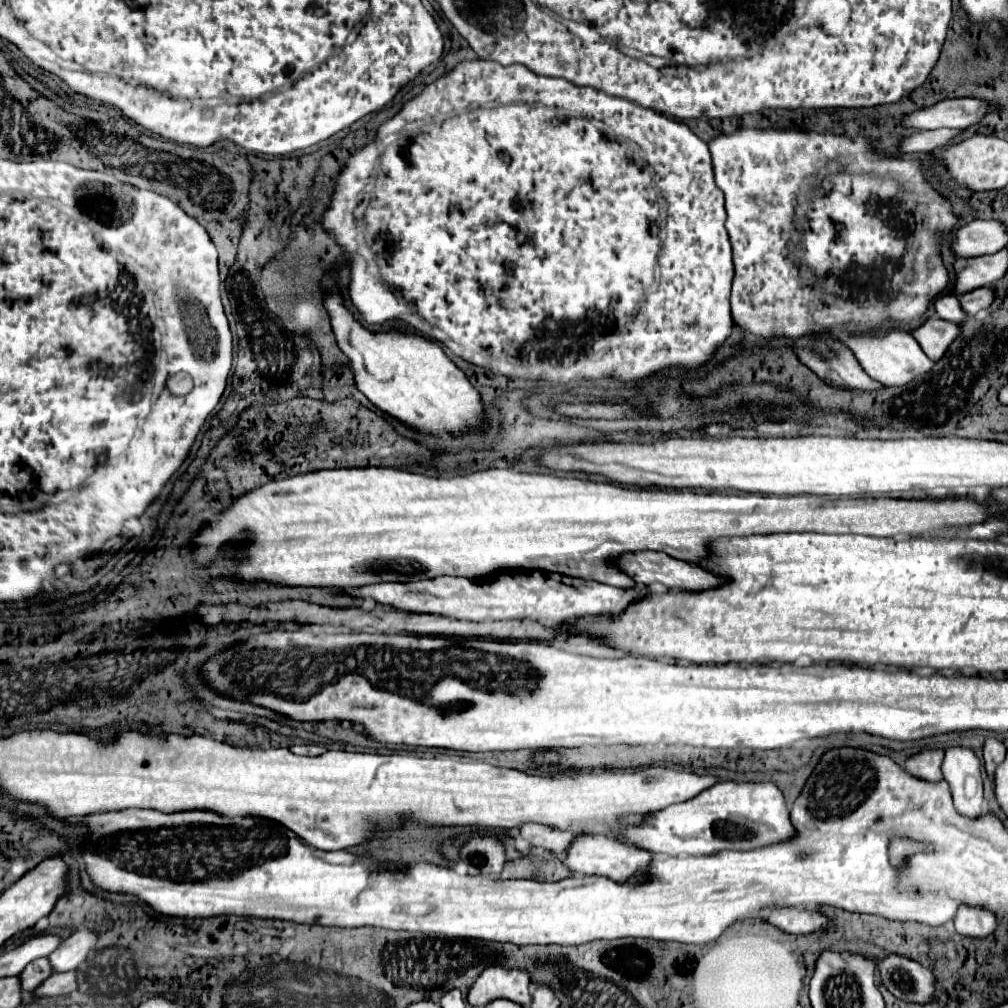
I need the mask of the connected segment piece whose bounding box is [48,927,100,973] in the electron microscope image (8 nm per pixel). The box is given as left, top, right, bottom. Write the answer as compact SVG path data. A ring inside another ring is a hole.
M82 927L82 929L74 931L70 937L66 937L62 941L62 945L48 957L54 967L54 973L72 971L80 963L84 963L84 959L92 951L92 947L96 947L98 937L100 937L100 931L88 929L88 927Z

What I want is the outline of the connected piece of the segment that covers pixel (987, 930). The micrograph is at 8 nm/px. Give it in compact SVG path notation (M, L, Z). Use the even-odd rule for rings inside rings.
M960 905L960 911L954 915L954 927L966 937L986 937L996 929L996 917L984 907Z

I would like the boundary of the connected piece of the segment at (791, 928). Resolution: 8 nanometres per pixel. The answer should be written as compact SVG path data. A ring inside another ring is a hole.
M770 909L770 911L764 911L762 915L766 917L766 921L776 925L778 929L782 929L786 933L796 933L796 935L812 933L826 925L826 917L822 913L818 913L816 909L808 909L808 911Z

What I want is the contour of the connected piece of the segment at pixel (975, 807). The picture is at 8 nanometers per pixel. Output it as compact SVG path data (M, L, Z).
M964 747L948 749L942 763L942 773L950 785L956 811L968 819L982 817L986 813L982 797L982 775L980 761L974 751Z

